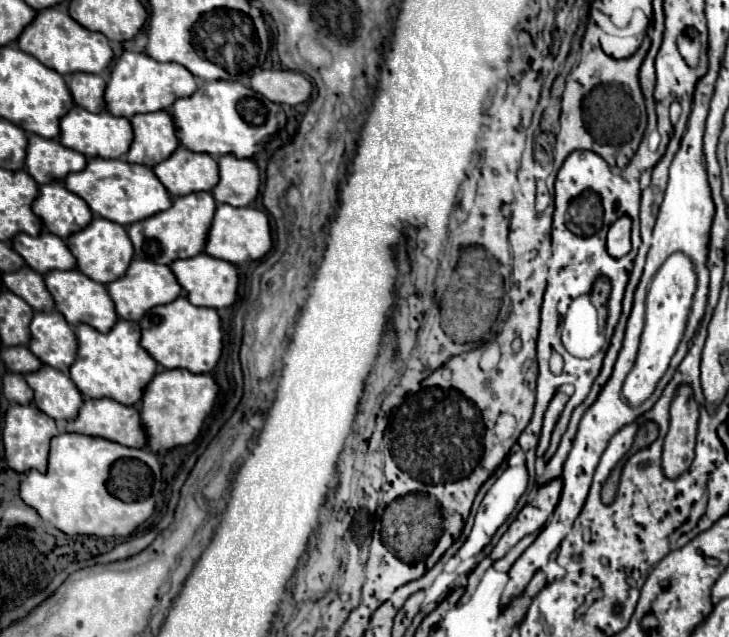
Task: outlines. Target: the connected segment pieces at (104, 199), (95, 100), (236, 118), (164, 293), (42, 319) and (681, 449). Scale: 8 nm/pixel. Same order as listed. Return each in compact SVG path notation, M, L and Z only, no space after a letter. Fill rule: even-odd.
M91 158L83 172L75 172L65 178L65 186L73 194L83 198L93 214L113 220L121 226L141 222L161 210L167 210L173 204L171 194L165 190L165 186L151 168L141 164L129 164L125 160Z
M77 72L71 76L69 90L73 94L73 100L87 108L89 112L103 112L107 108L103 92L105 92L105 80L99 74L87 74Z
M229 80L205 82L193 96L179 98L171 112L179 142L193 152L207 152L211 156L235 154L237 158L251 158L257 144L275 134L287 122L287 116L279 104L269 102L265 96L239 82Z
M133 260L129 270L125 272L125 276L121 276L119 280L107 284L107 290L115 302L115 308L117 308L117 314L119 318L123 320L141 320L143 314L147 310L151 310L153 306L159 306L159 304L169 304L173 302L177 296L181 296L183 288L179 286L175 274L171 272L169 266L163 266L163 264L155 264L155 262L149 262L149 260Z
M37 312L31 322L29 350L43 362L67 372L77 356L77 336L61 312Z
M681 386L671 406L671 426L661 456L661 468L669 480L681 476L693 462L699 408L691 406L691 398L691 388Z

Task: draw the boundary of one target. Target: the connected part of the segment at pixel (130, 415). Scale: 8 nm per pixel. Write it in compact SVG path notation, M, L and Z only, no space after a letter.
M111 398L85 400L79 416L67 422L67 432L83 432L107 438L129 448L145 448L147 434L135 406L123 406Z

